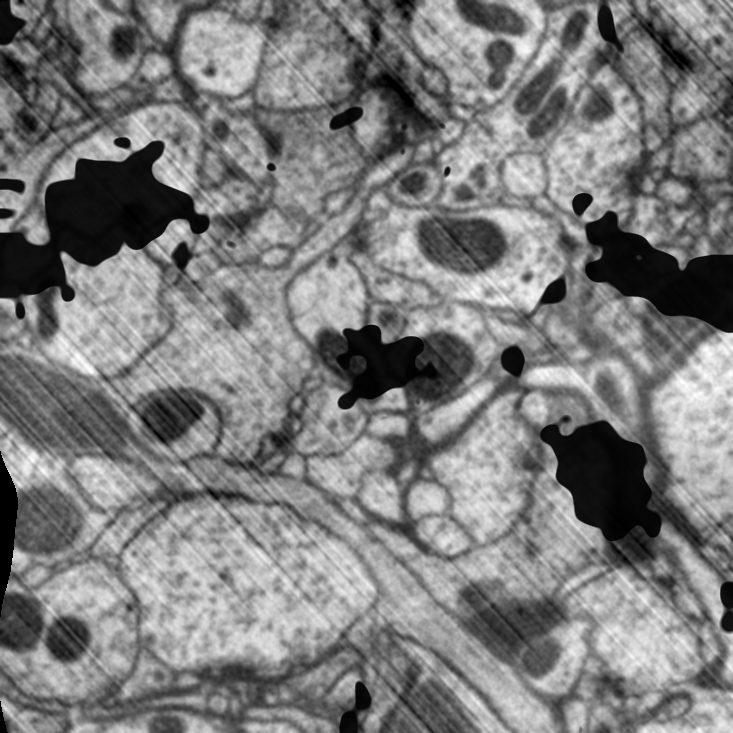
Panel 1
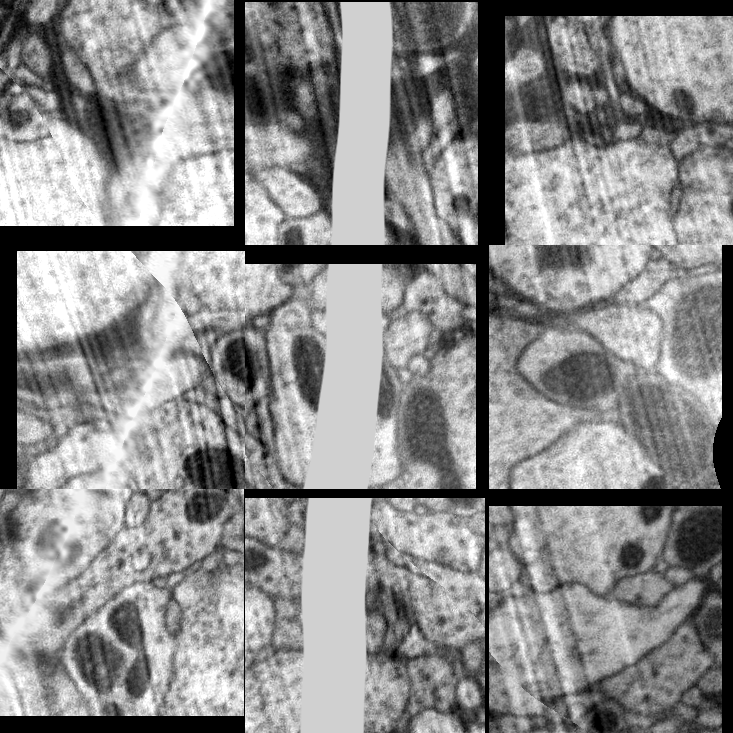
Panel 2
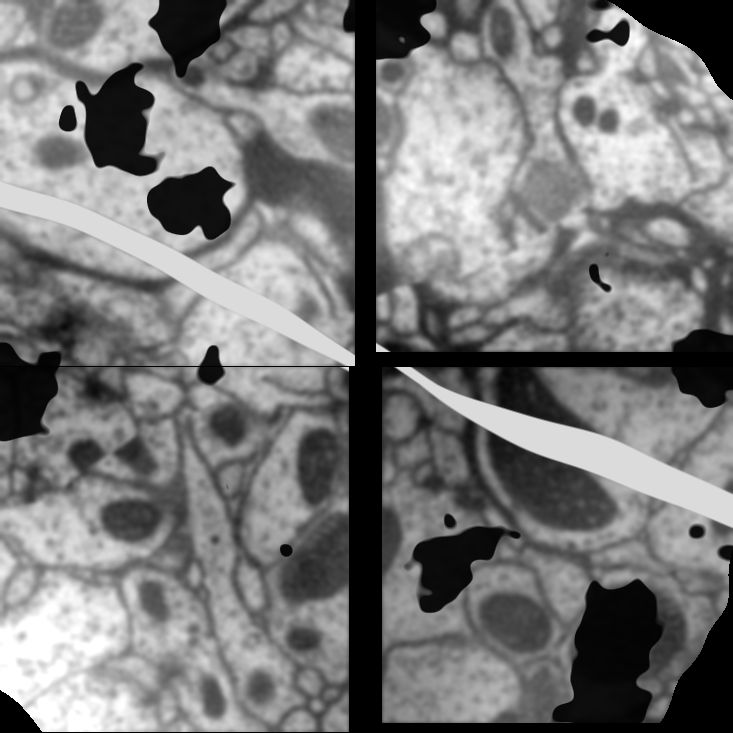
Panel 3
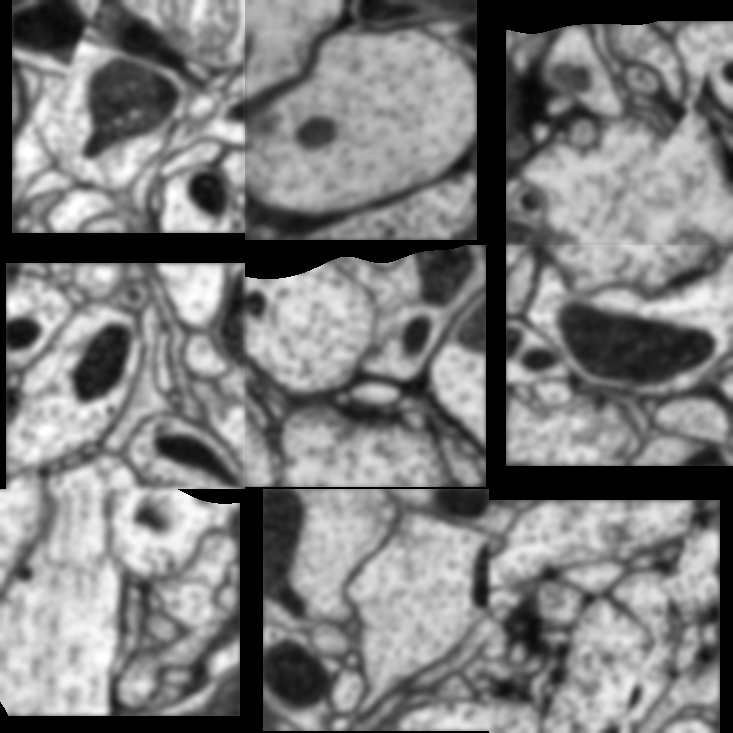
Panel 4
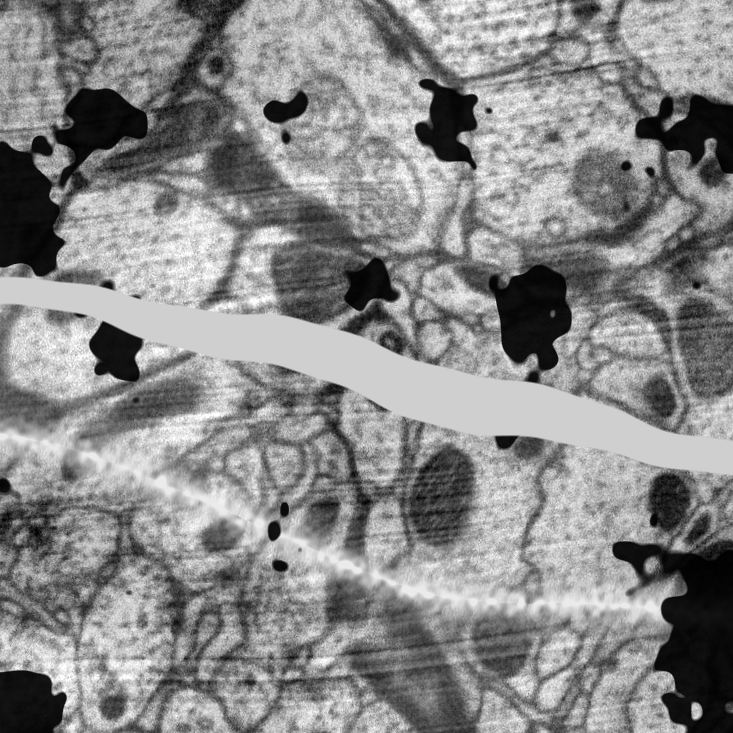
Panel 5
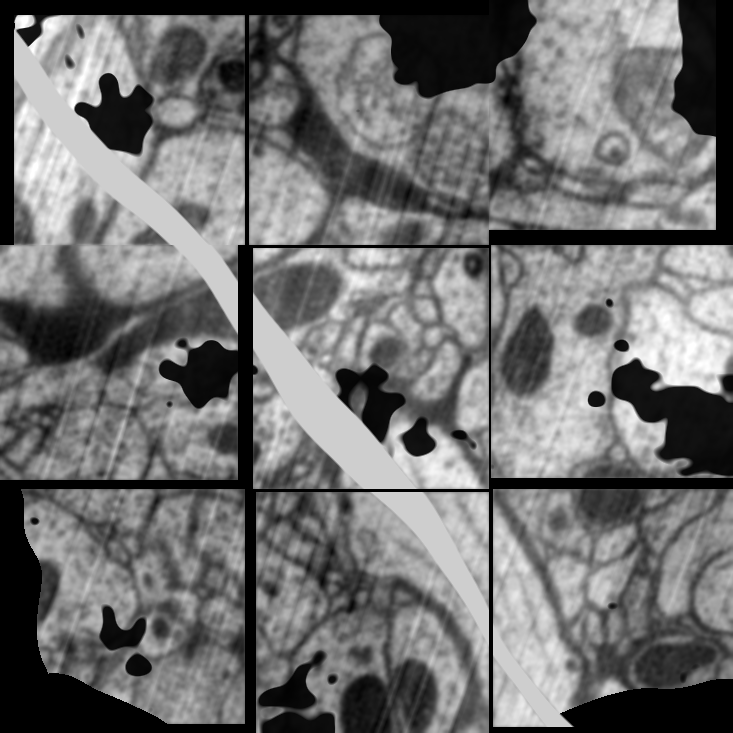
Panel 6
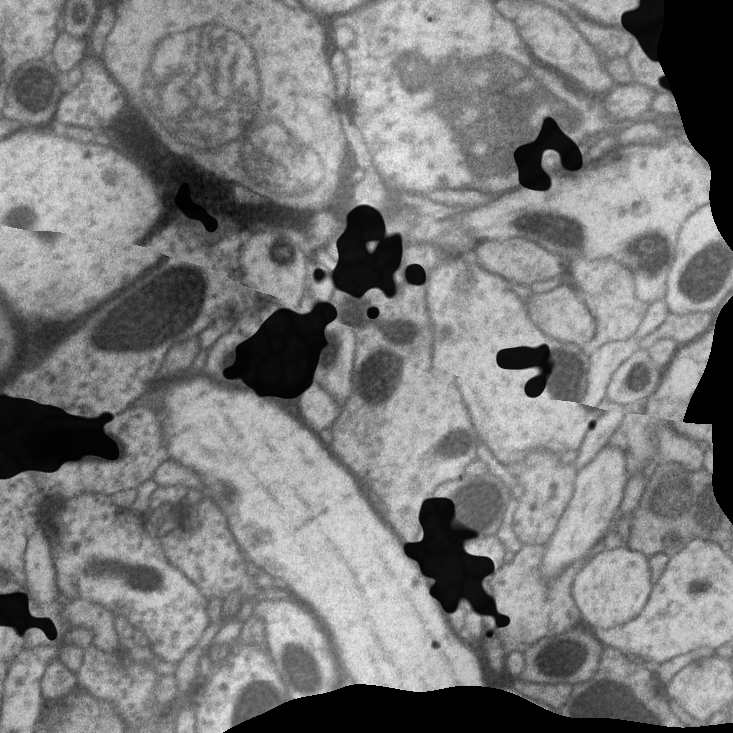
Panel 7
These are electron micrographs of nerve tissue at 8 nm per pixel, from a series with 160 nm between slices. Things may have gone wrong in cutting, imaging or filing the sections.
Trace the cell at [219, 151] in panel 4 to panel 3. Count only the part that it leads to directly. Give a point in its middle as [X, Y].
[263, 399]

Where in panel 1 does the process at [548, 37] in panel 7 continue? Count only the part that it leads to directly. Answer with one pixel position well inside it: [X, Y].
[72, 637]

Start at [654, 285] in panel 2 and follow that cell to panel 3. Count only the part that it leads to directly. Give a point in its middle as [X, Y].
[636, 553]

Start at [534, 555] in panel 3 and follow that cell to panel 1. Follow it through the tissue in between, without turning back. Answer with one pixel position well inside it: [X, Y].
[109, 483]

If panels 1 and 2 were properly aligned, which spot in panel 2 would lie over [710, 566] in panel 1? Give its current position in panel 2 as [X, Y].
[34, 81]

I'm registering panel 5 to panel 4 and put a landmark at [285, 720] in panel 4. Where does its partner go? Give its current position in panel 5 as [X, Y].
[504, 684]

